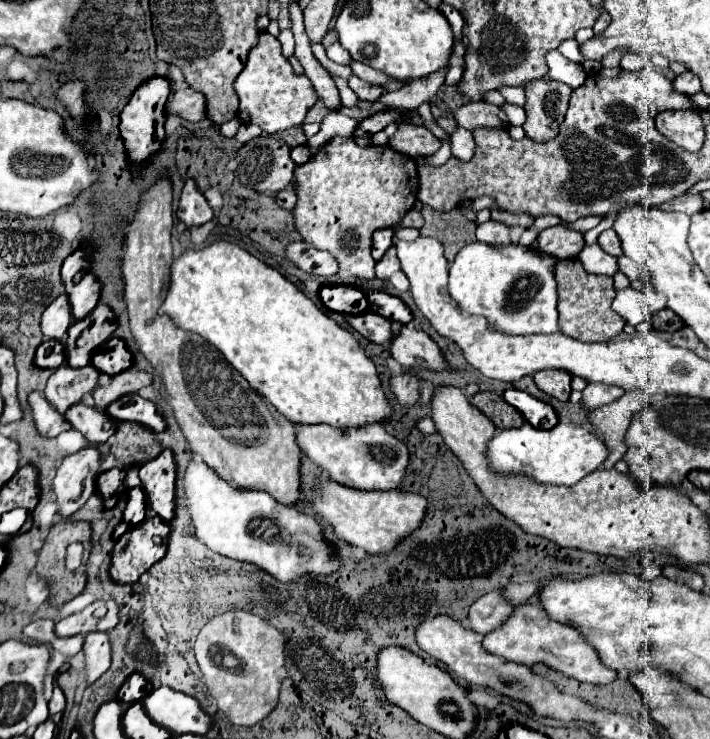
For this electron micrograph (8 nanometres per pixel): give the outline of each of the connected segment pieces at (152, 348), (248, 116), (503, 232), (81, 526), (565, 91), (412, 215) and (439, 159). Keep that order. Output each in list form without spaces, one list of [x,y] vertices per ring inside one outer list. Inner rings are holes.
[[[162,178],[152,190],[148,190],[140,202],[138,214],[130,224],[124,248],[124,282],[126,282],[126,304],[130,314],[130,330],[136,338],[138,348],[154,370],[162,376],[162,396],[172,406],[174,416],[192,446],[192,452],[198,454],[222,480],[234,484],[236,488],[264,490],[280,504],[296,504],[300,500],[300,446],[296,444],[294,424],[276,412],[276,408],[260,396],[242,374],[232,368],[218,348],[210,346],[202,336],[178,328],[166,314],[158,314],[158,308],[164,304],[164,292],[170,286],[170,264],[172,264],[172,186]]]
[[[262,32],[260,42],[250,50],[248,62],[234,82],[234,90],[240,96],[238,118],[242,122],[260,126],[266,134],[300,126],[304,122],[306,112],[318,100],[310,80],[306,80],[306,76],[294,74],[290,62],[282,56],[280,42],[268,32]]]
[[[484,222],[484,224],[478,224],[478,230],[476,230],[476,238],[486,242],[486,244],[494,244],[494,246],[502,246],[502,244],[508,244],[510,242],[510,230],[500,224],[500,222]]]
[[[60,522],[54,524],[44,550],[40,552],[38,572],[50,584],[62,584],[62,594],[78,594],[82,584],[72,582],[72,574],[66,570],[66,548],[72,542],[90,542],[92,526],[88,522]]]
[[[534,80],[530,84],[526,84],[526,122],[524,122],[524,130],[526,136],[534,142],[546,142],[552,140],[554,136],[558,136],[558,126],[562,124],[564,116],[566,116],[566,108],[568,108],[568,100],[570,100],[572,88],[556,82],[556,80]]]
[[[410,210],[410,212],[396,224],[396,230],[400,230],[400,228],[418,228],[418,230],[420,230],[422,224],[424,224],[422,214],[416,212],[416,210]]]
[[[442,144],[442,148],[440,148],[438,152],[426,156],[424,162],[426,162],[426,164],[432,164],[432,166],[442,166],[450,156],[452,156],[452,154],[450,154],[450,144]]]

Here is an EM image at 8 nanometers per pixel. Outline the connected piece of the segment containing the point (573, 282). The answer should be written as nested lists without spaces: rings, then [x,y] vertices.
[[[578,258],[560,260],[554,266],[558,282],[558,312],[560,312],[560,330],[566,336],[572,336],[580,342],[608,342],[618,336],[624,328],[624,318],[612,310],[612,300],[616,296],[612,278],[588,274],[582,268]]]

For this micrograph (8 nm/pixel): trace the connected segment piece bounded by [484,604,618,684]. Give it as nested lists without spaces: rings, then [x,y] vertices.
[[[520,604],[514,612],[514,616],[510,616],[498,630],[490,632],[484,636],[484,648],[494,654],[494,656],[502,656],[510,662],[518,662],[518,664],[546,664],[552,670],[574,678],[578,682],[588,682],[588,684],[612,684],[616,680],[616,672],[606,668],[600,658],[598,652],[590,646],[590,642],[586,640],[586,636],[582,636],[574,626],[566,626],[566,624],[558,624],[552,622],[546,612],[542,612],[538,606],[532,604]]]

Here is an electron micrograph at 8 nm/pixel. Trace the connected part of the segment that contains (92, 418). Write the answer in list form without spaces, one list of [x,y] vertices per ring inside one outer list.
[[[82,402],[70,406],[64,416],[72,424],[72,428],[80,430],[84,438],[92,444],[106,442],[118,428],[118,420],[112,420],[110,416],[106,416],[104,410],[86,406]]]

